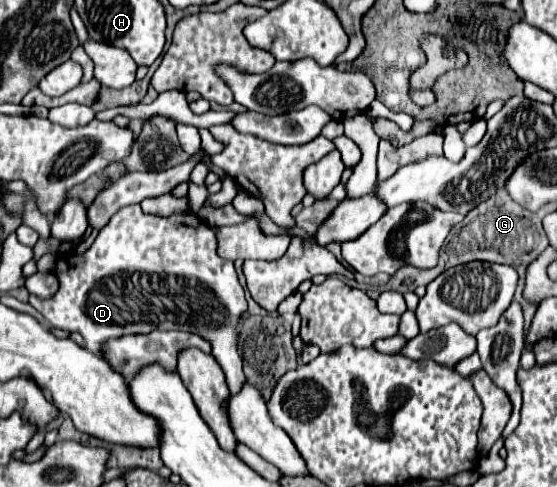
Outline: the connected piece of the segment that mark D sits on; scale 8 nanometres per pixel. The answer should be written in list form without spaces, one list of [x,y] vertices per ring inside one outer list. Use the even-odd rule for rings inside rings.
[[[131,204],[121,208],[105,228],[97,234],[95,242],[85,254],[63,254],[57,258],[55,276],[59,278],[59,292],[49,300],[29,295],[28,302],[35,309],[41,306],[41,314],[55,328],[67,332],[79,332],[85,338],[89,350],[97,352],[101,344],[111,338],[119,338],[125,334],[147,334],[157,328],[161,330],[185,330],[199,334],[209,340],[213,346],[213,356],[223,368],[227,376],[227,384],[233,394],[247,384],[245,374],[241,370],[241,356],[237,352],[237,320],[239,314],[247,310],[247,300],[243,288],[237,280],[237,272],[231,260],[223,260],[217,256],[217,242],[211,228],[201,222],[197,216],[175,214],[169,218],[145,214],[139,204]]]

